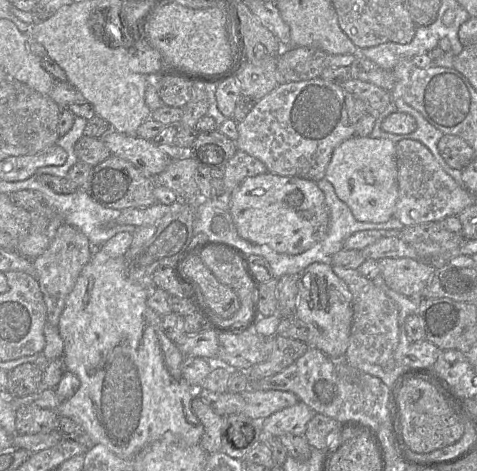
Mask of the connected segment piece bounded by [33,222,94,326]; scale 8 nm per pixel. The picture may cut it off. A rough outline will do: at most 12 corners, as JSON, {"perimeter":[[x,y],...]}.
{"perimeter":[[64,222],[33,260],[47,322],[66,298],[93,250]]}

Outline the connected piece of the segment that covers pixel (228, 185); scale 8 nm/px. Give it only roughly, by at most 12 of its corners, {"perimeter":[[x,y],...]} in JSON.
{"perimeter":[[238,149],[225,166],[225,194],[246,178],[267,172],[263,162]]}

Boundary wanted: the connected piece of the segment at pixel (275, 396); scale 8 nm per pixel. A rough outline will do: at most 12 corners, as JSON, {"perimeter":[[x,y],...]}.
{"perimeter":[[248,389],[241,414],[264,420],[300,401],[289,391]]}

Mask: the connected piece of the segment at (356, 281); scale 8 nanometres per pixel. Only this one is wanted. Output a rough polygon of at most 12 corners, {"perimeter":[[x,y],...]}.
{"perimeter":[[333,265],[352,293],[347,363],[393,370],[398,305],[358,270]]}

